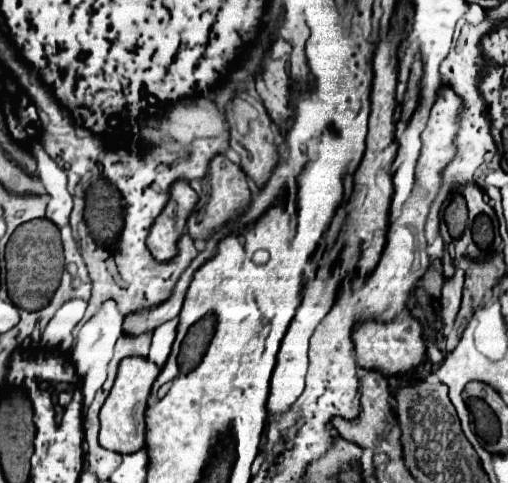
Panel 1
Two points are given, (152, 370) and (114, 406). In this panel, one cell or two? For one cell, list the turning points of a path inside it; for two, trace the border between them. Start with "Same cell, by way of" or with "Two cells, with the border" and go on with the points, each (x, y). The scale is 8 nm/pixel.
Same cell, by way of (129, 387)

